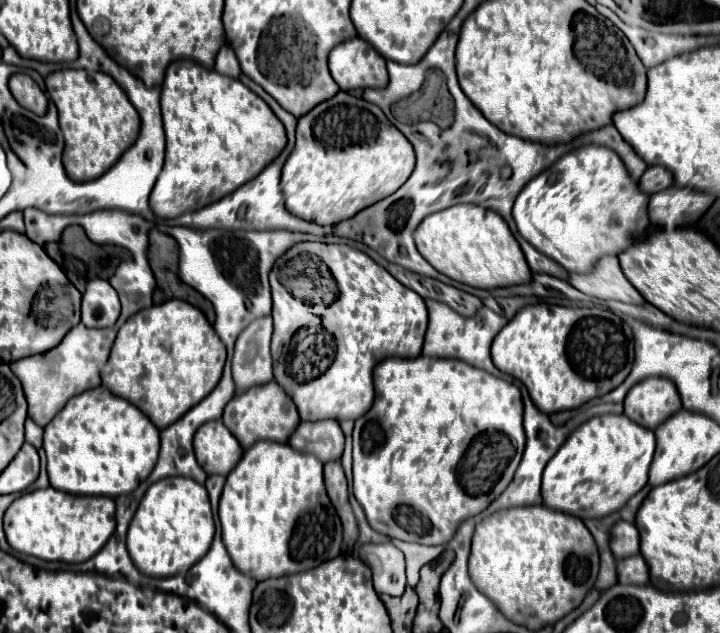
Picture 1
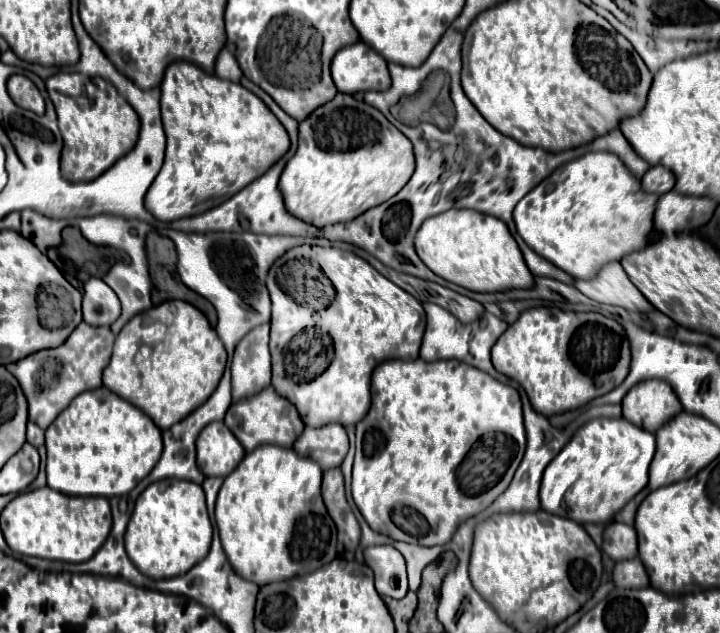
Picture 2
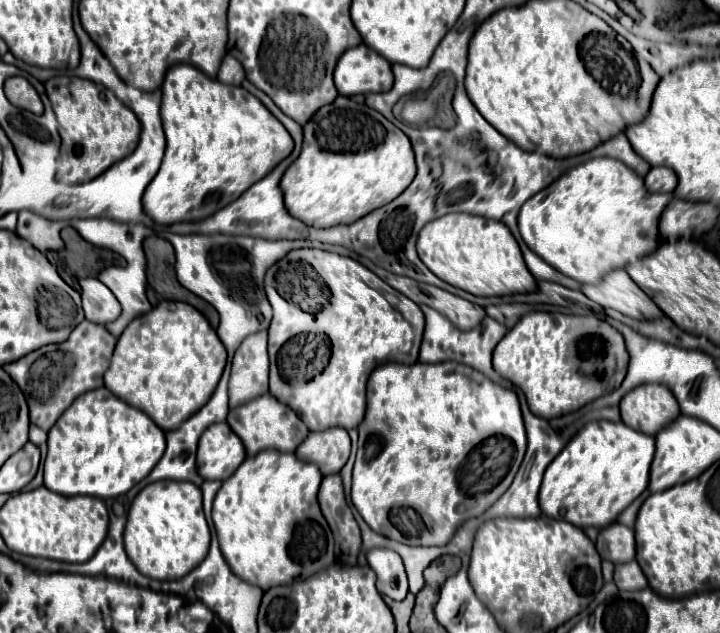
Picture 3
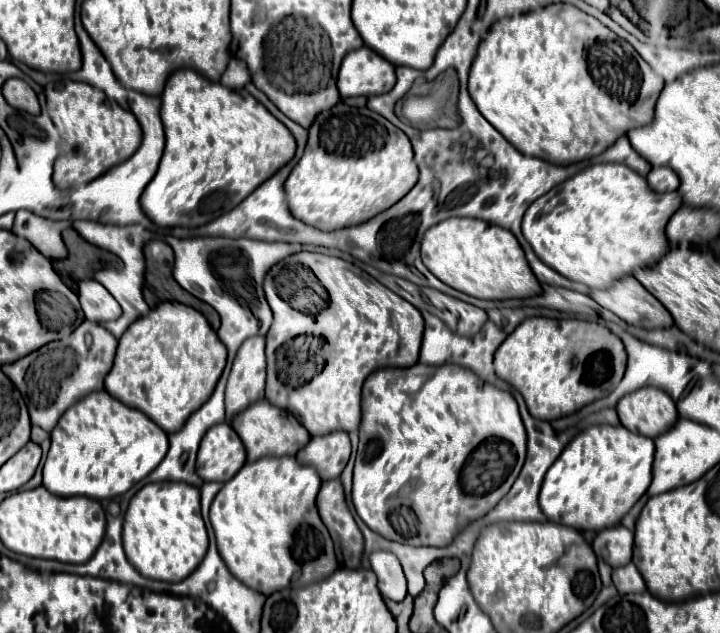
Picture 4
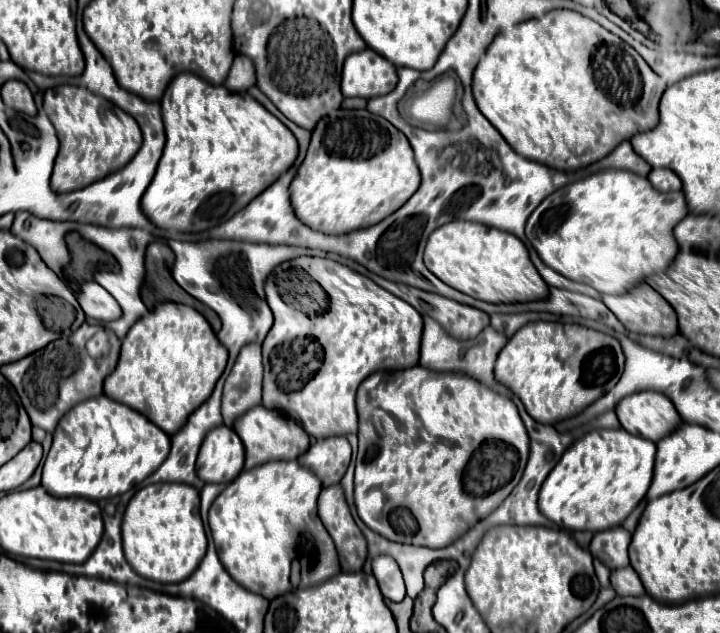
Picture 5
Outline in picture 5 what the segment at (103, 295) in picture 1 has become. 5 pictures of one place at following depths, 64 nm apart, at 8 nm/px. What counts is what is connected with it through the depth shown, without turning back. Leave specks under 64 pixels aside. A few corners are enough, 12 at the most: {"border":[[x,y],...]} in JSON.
{"border":[[84,282],[78,302],[88,318],[112,322],[120,304],[98,282]]}

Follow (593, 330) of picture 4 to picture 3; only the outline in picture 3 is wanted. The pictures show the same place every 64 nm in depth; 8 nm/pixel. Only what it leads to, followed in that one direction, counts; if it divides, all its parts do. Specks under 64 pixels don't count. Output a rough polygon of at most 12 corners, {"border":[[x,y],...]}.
{"border":[[530,312],[494,370],[556,418],[626,378],[622,334],[596,316]]}

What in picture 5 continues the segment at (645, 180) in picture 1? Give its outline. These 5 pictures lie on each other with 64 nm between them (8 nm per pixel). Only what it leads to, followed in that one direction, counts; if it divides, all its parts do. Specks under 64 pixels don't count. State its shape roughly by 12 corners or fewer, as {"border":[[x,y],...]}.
{"border":[[654,168],[648,180],[660,192],[682,188],[668,168]]}

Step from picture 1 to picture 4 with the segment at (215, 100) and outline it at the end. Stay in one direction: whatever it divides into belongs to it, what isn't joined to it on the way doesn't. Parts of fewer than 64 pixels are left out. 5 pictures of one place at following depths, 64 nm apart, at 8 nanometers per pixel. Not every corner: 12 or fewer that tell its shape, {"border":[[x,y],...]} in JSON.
{"border":[[180,68],[142,194],[202,226],[296,152],[252,94]]}

